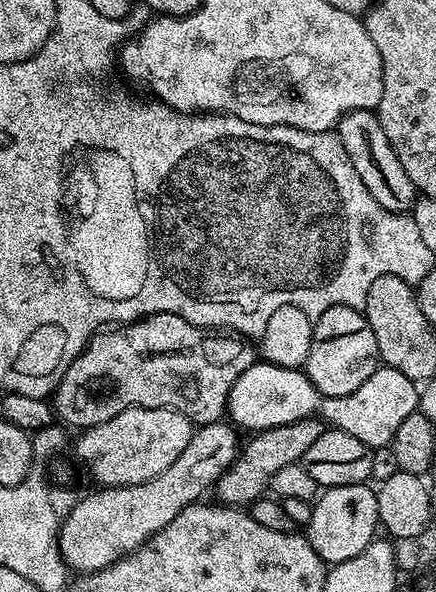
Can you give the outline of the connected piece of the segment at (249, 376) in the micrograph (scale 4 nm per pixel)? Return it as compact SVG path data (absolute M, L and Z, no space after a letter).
M255 360L232 384L230 399L226 401L228 418L239 431L257 432L273 426L292 424L296 420L319 417L333 429L356 436L365 446L389 446L396 436L396 428L408 420L420 406L419 387L404 372L382 364L356 392L339 398L324 398L315 388L305 369L284 368L265 360Z

